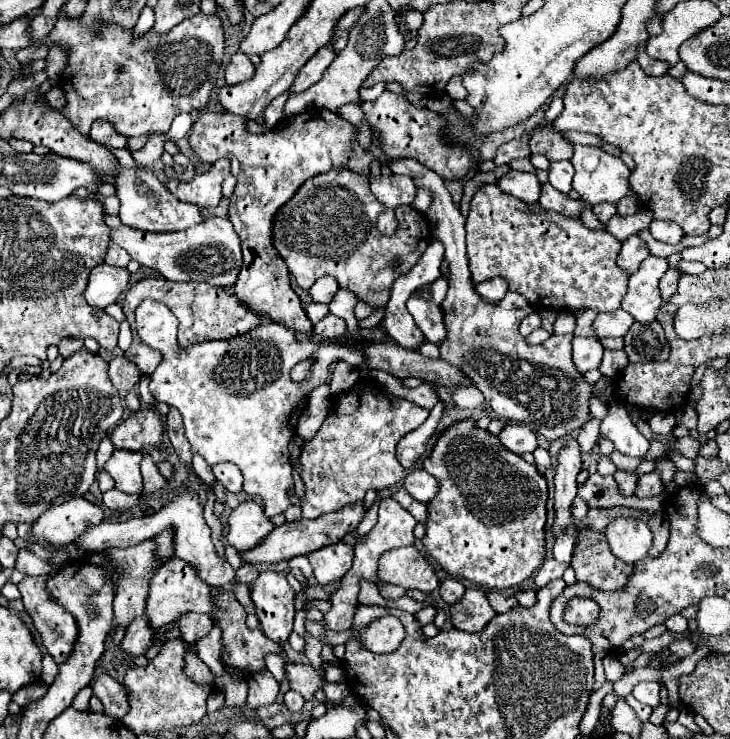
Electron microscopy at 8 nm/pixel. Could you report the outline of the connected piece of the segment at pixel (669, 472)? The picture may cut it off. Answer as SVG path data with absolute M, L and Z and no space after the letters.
M659 460L659 464L657 464L657 472L661 474L663 482L665 482L665 484L669 484L669 482L675 478L677 468L675 468L675 464L673 464L671 460Z

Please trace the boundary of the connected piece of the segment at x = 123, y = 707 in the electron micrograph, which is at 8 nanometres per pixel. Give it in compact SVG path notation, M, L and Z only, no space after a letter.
M101 674L91 684L93 694L101 700L103 712L115 720L121 720L129 712L129 692L123 684L119 684L115 678Z

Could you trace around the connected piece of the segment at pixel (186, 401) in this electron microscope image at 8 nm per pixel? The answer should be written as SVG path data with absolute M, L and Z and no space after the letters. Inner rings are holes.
M145 300L137 308L137 334L139 338L163 352L163 362L157 370L149 376L149 390L157 402L165 402L175 406L185 422L185 436L189 438L191 452L201 454L207 462L231 462L243 474L243 492L255 500L259 500L265 508L267 516L283 514L291 506L291 492L293 492L293 468L289 462L289 442L295 436L297 420L307 406L309 394L317 386L325 384L328 378L327 367L337 360L347 360L349 364L357 366L359 370L367 370L362 354L351 354L347 348L341 346L323 346L315 344L309 338L297 338L295 330L289 330L285 324L269 322L261 324L249 334L219 340L219 342L205 342L191 348L177 348L178 320L175 314L155 300ZM311 358L313 366L309 376L303 384L293 382L289 378L289 370Z

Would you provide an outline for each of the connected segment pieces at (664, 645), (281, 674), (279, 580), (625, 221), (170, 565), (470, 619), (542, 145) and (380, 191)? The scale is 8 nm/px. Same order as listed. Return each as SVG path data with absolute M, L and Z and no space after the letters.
M663 632L659 638L653 638L653 640L645 640L643 642L643 646L639 648L641 652L663 652L663 650L667 650L669 648L669 644L671 642L675 642L677 638L673 636L673 634L669 634L669 632Z
M269 654L269 658L265 658L265 664L267 664L267 670L273 674L273 678L281 684L285 680L285 662L275 654Z
M263 572L251 588L261 630L277 644L285 644L293 632L295 590L279 572Z
M647 208L639 210L639 212L633 214L633 216L615 214L615 216L605 224L605 230L607 230L609 234L613 234L619 242L623 242L625 238L629 238L629 234L639 234L643 228L647 228L651 220L653 220L653 214L651 214Z
M173 558L173 560L165 562L159 568L159 572L149 582L145 614L147 614L151 630L155 630L155 632L161 626L169 624L173 618L177 618L181 612L207 614L211 610L213 610L213 604L211 604L211 590L209 590L209 586L205 586L205 582L201 582L201 578L197 578L195 570L189 564L185 564L183 560L179 560L179 558Z
M481 588L465 590L463 598L449 608L449 618L457 630L463 632L481 632L489 620L495 616L495 610L489 606L485 592Z
M551 128L537 130L529 140L533 154L543 154L549 160L571 160L573 144Z
M369 174L369 184L377 200L391 210L403 204L411 204L417 194L417 188L409 176L395 176L395 174L373 176Z

